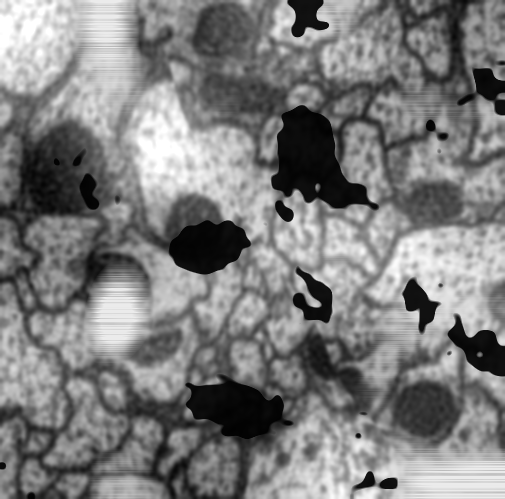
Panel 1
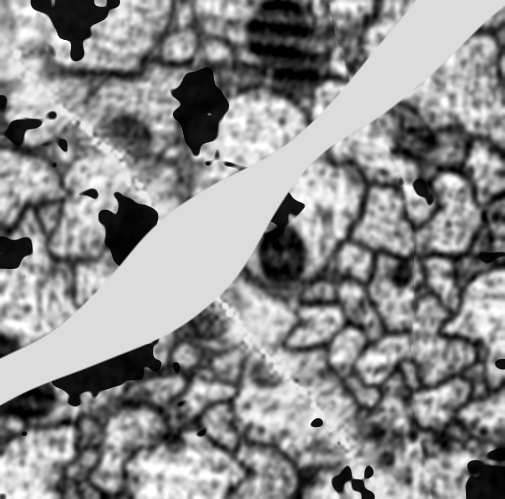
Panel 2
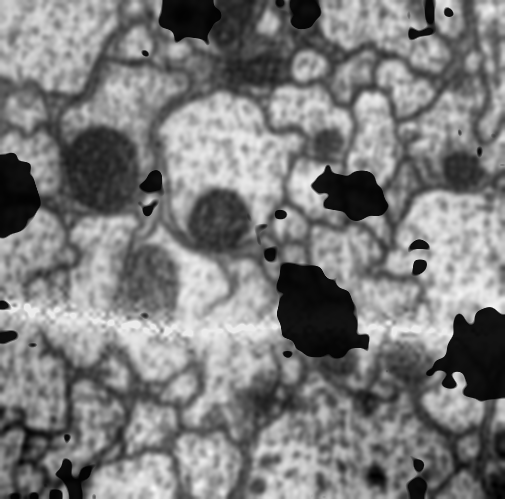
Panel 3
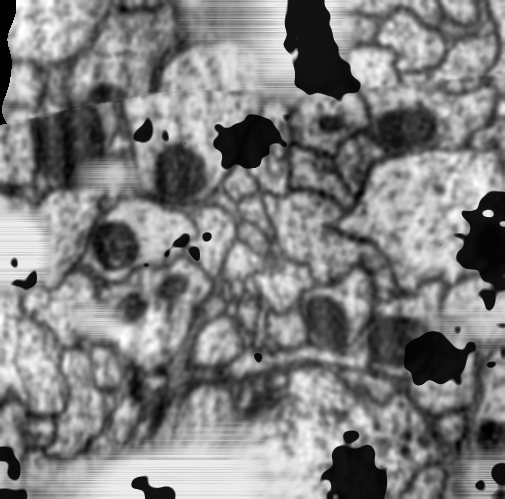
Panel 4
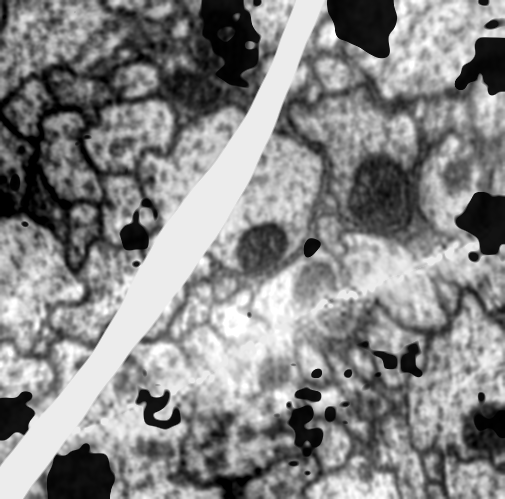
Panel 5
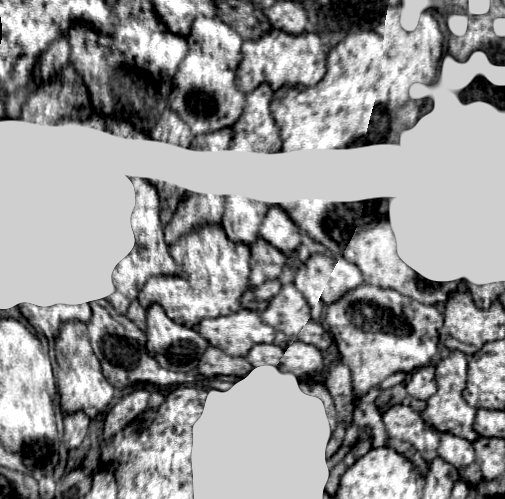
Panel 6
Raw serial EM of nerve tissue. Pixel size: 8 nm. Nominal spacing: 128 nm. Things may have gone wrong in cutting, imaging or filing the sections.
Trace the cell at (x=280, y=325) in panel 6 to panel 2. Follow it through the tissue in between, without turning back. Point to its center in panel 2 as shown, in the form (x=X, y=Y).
(x=345, y=348)

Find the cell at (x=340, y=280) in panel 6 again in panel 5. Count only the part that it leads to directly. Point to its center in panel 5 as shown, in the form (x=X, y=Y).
(x=234, y=317)

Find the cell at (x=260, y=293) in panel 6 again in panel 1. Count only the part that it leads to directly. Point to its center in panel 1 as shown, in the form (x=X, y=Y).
(x=252, y=279)

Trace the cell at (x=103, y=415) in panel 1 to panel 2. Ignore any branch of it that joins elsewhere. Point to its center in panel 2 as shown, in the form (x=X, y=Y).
(x=137, y=424)

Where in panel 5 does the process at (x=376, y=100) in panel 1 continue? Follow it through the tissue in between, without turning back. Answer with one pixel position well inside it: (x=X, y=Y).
(x=22, y=112)

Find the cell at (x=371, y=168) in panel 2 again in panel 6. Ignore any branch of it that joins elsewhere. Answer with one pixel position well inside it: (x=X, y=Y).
(x=280, y=59)

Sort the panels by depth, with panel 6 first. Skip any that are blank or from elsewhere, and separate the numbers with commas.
6, 4, 1, 3, 5, 2

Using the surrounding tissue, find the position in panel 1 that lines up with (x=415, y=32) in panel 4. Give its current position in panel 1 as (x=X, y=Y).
(x=400, y=92)

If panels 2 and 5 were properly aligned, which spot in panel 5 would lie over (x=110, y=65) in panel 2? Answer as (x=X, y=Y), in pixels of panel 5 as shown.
(x=405, y=96)

